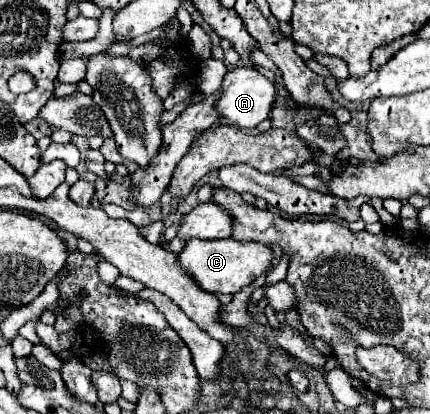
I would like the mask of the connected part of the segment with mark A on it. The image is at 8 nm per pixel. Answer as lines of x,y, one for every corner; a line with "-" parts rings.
239,67
239,69
227,71
223,85
221,85
221,97
219,101
215,101
215,109
231,125
237,125
241,129
255,129
263,119
269,117
275,95
277,95
275,83
263,77
255,67

